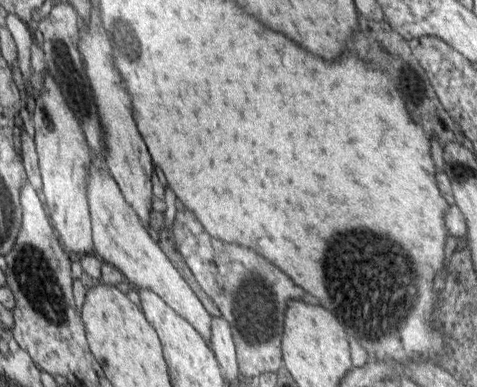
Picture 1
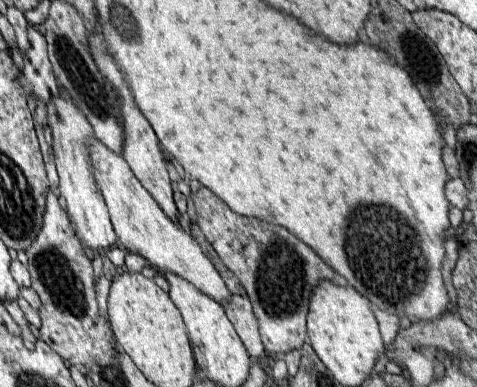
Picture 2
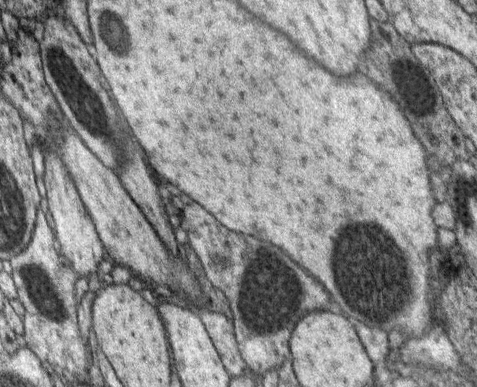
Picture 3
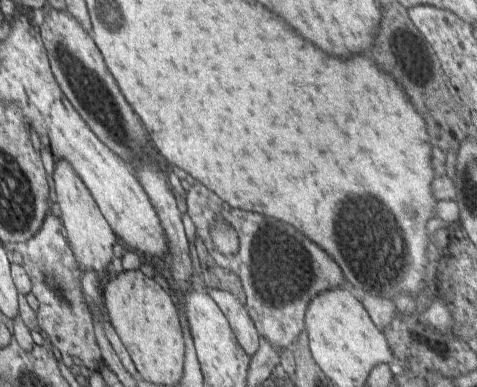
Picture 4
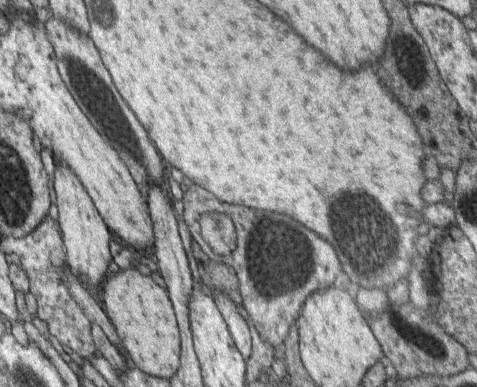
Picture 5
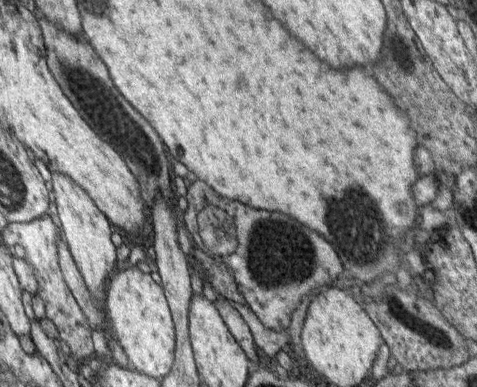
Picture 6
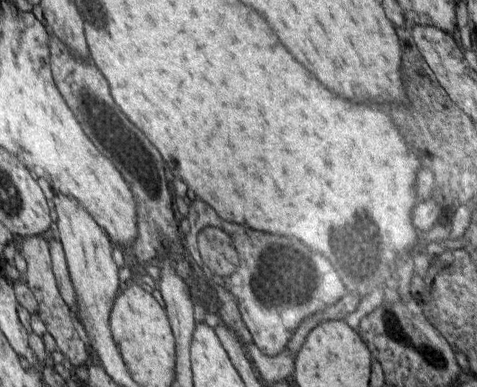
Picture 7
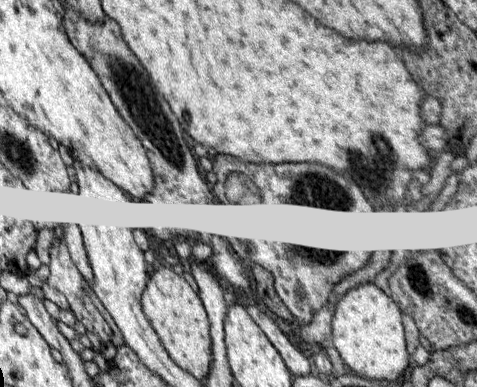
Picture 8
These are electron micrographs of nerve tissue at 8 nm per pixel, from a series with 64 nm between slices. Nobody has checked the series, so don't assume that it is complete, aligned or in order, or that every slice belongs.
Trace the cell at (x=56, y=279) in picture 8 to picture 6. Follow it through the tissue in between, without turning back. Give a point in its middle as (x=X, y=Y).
(x=40, y=237)

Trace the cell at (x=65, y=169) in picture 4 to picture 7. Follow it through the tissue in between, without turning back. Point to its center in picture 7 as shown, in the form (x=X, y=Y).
(x=86, y=247)

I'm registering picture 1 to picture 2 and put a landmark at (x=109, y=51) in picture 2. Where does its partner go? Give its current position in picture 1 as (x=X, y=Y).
(x=102, y=61)

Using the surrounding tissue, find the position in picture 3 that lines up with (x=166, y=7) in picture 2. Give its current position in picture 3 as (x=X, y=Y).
(x=166, y=28)

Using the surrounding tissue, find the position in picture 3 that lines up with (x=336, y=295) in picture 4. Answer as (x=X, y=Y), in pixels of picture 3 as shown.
(x=324, y=318)

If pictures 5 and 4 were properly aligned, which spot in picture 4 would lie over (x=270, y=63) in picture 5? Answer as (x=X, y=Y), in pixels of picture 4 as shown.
(x=265, y=60)

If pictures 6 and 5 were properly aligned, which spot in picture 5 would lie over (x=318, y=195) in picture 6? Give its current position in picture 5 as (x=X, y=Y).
(x=316, y=193)

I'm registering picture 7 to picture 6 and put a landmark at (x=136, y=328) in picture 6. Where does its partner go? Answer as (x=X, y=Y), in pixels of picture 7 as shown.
(x=137, y=347)

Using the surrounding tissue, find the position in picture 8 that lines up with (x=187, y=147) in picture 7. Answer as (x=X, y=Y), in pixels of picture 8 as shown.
(x=202, y=100)

